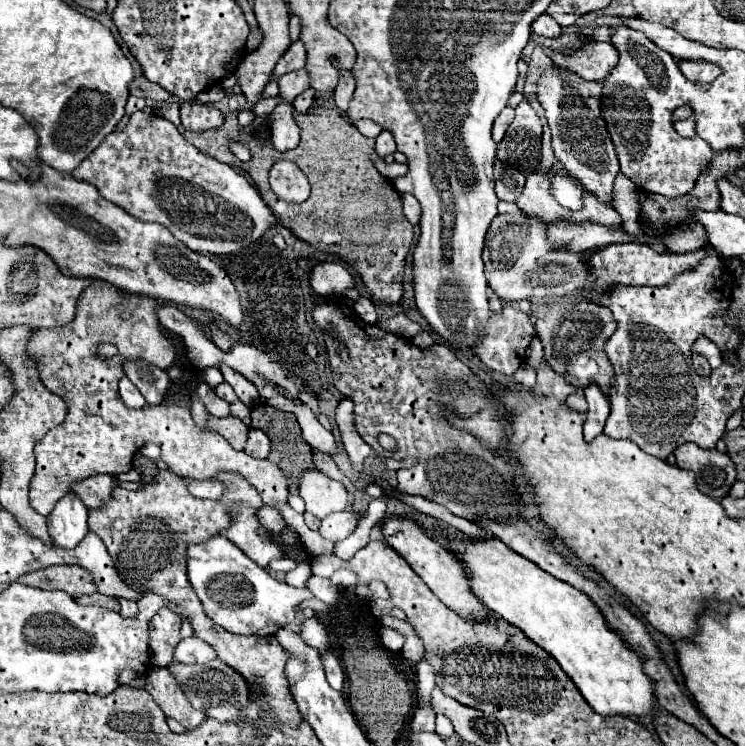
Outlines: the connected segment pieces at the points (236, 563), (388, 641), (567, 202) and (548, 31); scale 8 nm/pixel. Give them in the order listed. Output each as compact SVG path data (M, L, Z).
M215 535L205 543L187 545L187 577L209 619L235 635L275 635L277 629L293 621L295 607L303 599L313 597L307 589L289 587L273 579L267 569L245 557L245 553L223 535Z
M383 629L381 631L381 641L383 641L383 645L387 649L401 651L403 649L403 643L405 643L405 637L397 629Z
M565 169L551 173L551 195L561 207L569 211L583 209L583 193L585 189Z
M543 13L535 23L533 23L533 33L537 35L543 35L543 37L549 37L549 39L557 39L561 35L561 27L551 19L547 17L547 13Z

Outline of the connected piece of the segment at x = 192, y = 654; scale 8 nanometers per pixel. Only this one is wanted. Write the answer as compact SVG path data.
M189 637L189 639L181 639L181 643L175 649L173 659L181 661L181 663L207 663L213 661L217 655L213 651L211 645L203 643L203 639L199 637Z

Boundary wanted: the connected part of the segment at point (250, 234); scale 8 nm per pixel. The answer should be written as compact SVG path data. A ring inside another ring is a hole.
M145 109L133 113L123 131L109 133L71 175L95 185L105 199L113 201L133 217L165 225L181 243L197 253L237 253L263 237L269 227L279 225L279 219L273 217L273 211L263 197L239 171L213 157L205 157L195 145L185 141L173 123Z

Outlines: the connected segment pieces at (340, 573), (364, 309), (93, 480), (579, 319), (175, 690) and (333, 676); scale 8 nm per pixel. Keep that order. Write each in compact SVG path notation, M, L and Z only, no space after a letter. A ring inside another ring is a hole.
M339 569L332 576L332 582L337 582L337 585L348 587L350 585L359 585L356 574L349 569Z
M359 293L359 299L353 301L353 309L365 323L377 323L377 311L369 293Z
M95 475L95 477L87 477L83 481L77 481L71 485L71 493L75 493L89 509L99 509L103 505L103 501L107 501L111 497L115 483L109 475Z
M575 297L575 301L559 301L559 305L549 305L537 317L537 337L545 349L545 361L561 373L573 387L587 387L595 381L603 393L609 393L609 383L613 379L613 367L605 357L605 343L617 329L613 313L585 297Z
M159 667L157 671L151 671L145 679L145 689L147 693L151 693L151 697L161 707L163 713L167 717L177 719L183 727L193 729L203 723L205 719L203 711L191 707L191 703L187 701L187 697L183 695L183 691L179 689L179 685L175 683L167 669Z
M327 651L325 655L321 655L321 661L323 661L323 669L325 669L325 675L327 675L329 685L333 689L341 691L344 687L346 676L340 660L331 651Z

